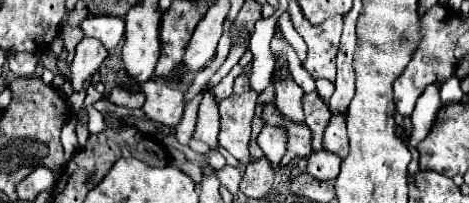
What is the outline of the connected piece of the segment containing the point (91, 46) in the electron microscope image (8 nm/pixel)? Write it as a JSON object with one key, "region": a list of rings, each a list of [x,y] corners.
{"region":[[[82,38],[78,42],[74,60],[70,64],[70,82],[76,92],[82,90],[84,82],[90,80],[90,76],[98,70],[106,54],[108,50],[100,42],[96,42],[96,38]]]}

